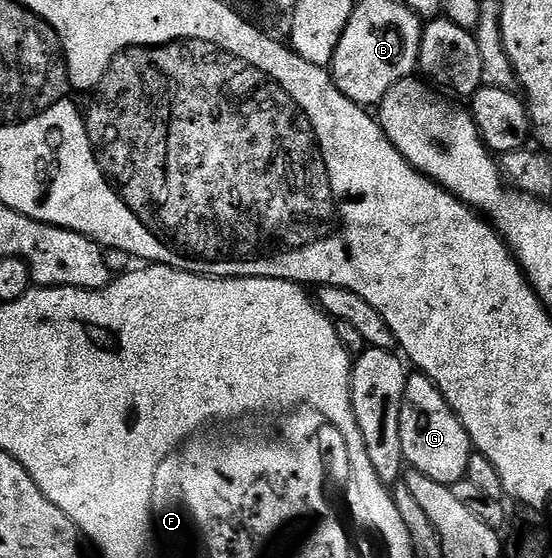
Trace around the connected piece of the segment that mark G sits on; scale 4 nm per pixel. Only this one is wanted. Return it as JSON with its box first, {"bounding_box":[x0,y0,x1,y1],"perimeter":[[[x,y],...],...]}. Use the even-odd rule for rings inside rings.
{"bounding_box":[401,373,473,485],"perimeter":[[[418,373],[408,374],[405,385],[405,397],[401,405],[401,449],[406,466],[410,470],[425,473],[425,477],[433,477],[435,483],[454,485],[467,477],[467,466],[473,454],[469,433],[461,425],[434,381]]]}

